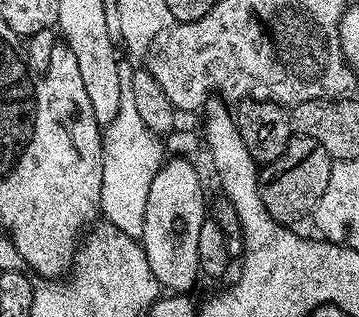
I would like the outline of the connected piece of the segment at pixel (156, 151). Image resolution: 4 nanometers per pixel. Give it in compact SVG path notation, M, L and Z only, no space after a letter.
M130 77L121 78L121 105L117 105L117 117L113 117L113 121L109 121L102 128L103 132L103 176L101 177L101 201L99 206L101 208L101 215L104 220L108 223L112 223L117 230L130 232L132 230L131 226L142 225L145 221L145 201L149 201L149 185L153 185L153 177L157 177L160 167L163 166L165 162L165 150L164 150L164 140L158 135L154 135L152 131L141 121L141 113L137 110L137 104L135 104L134 94L133 94L133 81Z

